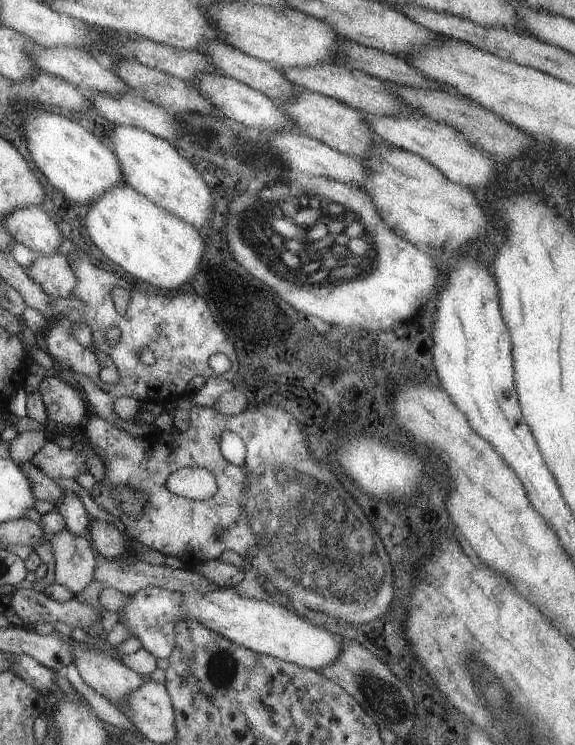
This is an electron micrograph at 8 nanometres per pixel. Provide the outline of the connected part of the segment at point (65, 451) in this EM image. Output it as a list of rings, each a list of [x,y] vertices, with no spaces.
[[[46,441],[40,450],[29,460],[38,470],[47,474],[52,480],[72,478],[87,472],[89,466],[85,457],[76,447],[60,448],[55,442]]]

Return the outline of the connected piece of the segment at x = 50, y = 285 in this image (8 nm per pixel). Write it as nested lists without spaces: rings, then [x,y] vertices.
[[[55,253],[49,258],[38,256],[24,270],[53,299],[69,297],[77,286],[77,278],[64,254]]]

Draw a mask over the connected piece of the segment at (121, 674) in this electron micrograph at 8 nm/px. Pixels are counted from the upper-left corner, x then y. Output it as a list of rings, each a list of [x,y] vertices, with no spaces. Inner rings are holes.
[[[73,644],[71,654],[81,680],[117,710],[123,706],[125,698],[143,684],[137,672],[101,652]]]

